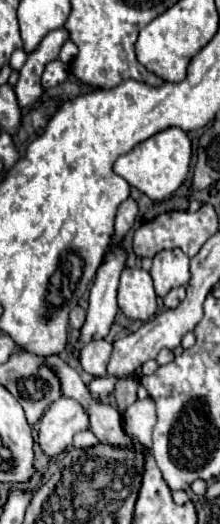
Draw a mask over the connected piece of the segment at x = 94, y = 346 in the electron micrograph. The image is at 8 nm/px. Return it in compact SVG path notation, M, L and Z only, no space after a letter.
M105 339L101 341L91 341L79 357L81 367L89 373L89 375L107 375L107 363L111 359L111 343L107 343Z

